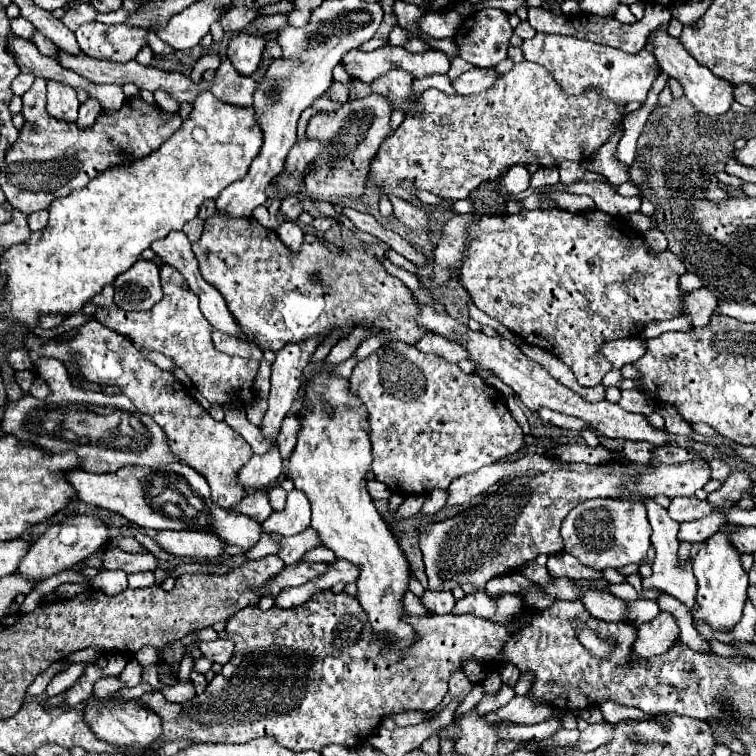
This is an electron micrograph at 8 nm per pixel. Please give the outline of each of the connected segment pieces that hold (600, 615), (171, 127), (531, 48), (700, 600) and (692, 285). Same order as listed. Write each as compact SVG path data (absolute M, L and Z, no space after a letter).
M579 589L579 601L593 617L601 621L623 621L625 619L625 601L619 597L597 591L597 589Z
M35 79L33 87L21 97L23 99L21 115L25 119L25 125L21 129L19 139L9 147L9 153L5 155L5 165L1 165L1 187L5 191L5 197L13 205L13 209L19 209L23 213L47 209L53 199L65 197L73 189L85 187L93 177L97 177L109 167L119 165L125 157L141 159L149 155L151 151L161 147L161 143L167 141L167 137L171 137L175 129L179 129L183 123L179 113L167 113L155 107L153 103L147 103L141 97L127 97L125 105L117 113L101 113L93 123L93 127L79 129L77 123L59 121L45 111L45 95L47 95L45 85L47 85L45 79Z
M537 33L533 39L525 39L521 49L523 49L525 61L545 65L551 71L551 75L555 77L555 81L569 95L583 93L589 87L597 87L597 89L601 89L601 93L605 93L613 101L643 103L647 99L651 83L657 77L657 73L653 69L655 57L647 49L643 49L641 53L629 55L625 51L619 51L619 49L613 49L607 45L597 45L597 43L591 43L585 39L563 37L563 35L545 35L545 33Z
M715 533L705 541L699 553L691 559L697 579L697 607L691 609L695 621L703 621L713 631L731 631L741 621L741 611L747 599L747 573L741 567L739 553L729 543L727 533Z
M685 273L683 277L681 277L681 291L683 293L691 293L693 289L699 289L703 285L703 281L701 281L701 277L697 277L695 273Z

